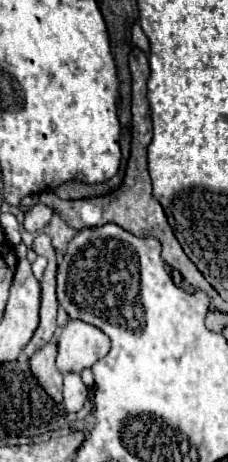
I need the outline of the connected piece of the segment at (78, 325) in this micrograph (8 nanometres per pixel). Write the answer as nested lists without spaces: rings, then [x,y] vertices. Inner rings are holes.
[[[70,319],[58,339],[56,365],[62,373],[80,373],[82,369],[92,367],[100,357],[104,357],[108,349],[110,341],[104,331],[80,319]]]

